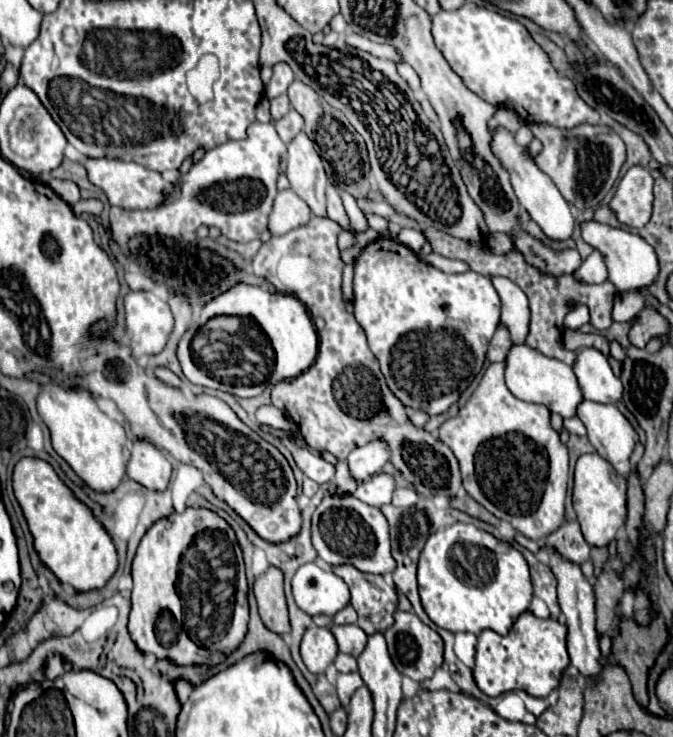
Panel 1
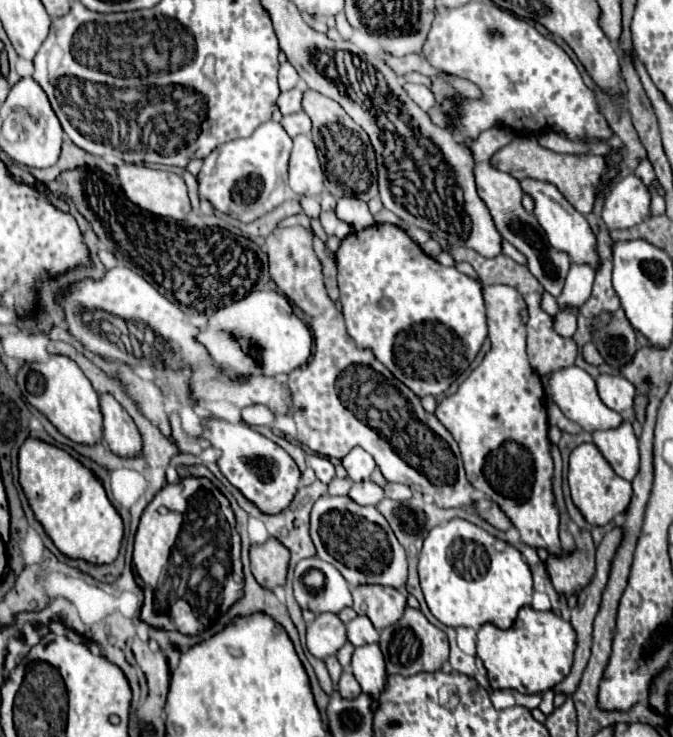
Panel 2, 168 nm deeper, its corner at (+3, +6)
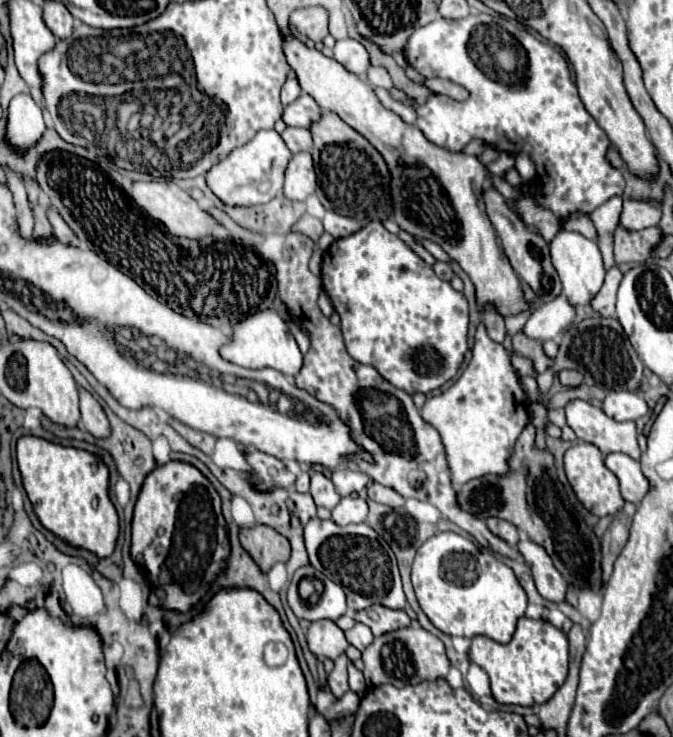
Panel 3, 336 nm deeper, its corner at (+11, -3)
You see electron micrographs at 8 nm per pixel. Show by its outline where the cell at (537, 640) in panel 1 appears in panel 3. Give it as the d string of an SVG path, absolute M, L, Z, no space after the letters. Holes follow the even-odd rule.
M521 617L513 639L503 645L489 637L473 637L469 659L487 671L493 697L505 705L541 705L563 685L567 677L567 635L543 619Z

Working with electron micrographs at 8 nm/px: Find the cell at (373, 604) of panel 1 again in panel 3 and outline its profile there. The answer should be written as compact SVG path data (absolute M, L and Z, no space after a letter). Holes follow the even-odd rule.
M369 607L365 611L357 611L353 617L355 621L365 623L375 637L411 625L411 619L405 611L393 611L387 607Z

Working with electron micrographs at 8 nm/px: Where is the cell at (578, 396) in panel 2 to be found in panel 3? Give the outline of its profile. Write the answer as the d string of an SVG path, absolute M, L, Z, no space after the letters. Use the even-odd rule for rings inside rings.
M573 399L567 403L567 423L577 433L579 439L597 445L605 455L625 453L639 461L641 449L637 445L637 425L635 421L619 423L609 419L603 409L593 407L583 399Z

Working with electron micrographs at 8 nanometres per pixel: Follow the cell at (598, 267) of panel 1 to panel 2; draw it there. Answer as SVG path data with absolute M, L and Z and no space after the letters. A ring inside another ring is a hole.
M571 264L569 274L565 278L565 288L561 292L561 298L557 298L559 308L581 308L583 302L589 298L591 294L591 286L593 286L593 278L595 278L595 268L591 264Z

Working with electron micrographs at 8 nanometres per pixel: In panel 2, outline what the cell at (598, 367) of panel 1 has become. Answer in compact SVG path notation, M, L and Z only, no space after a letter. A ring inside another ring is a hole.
M599 374L595 378L595 384L597 384L597 394L607 408L615 412L623 412L633 406L635 390L629 380L617 378L613 374Z

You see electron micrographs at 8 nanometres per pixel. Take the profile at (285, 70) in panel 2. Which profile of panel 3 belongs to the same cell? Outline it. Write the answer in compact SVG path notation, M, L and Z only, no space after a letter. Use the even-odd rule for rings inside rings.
M291 73L291 75L287 77L287 81L285 81L283 89L281 89L281 101L283 101L283 105L289 105L289 103L293 103L299 95L301 95L299 81L297 81L297 79L295 79L295 75Z

